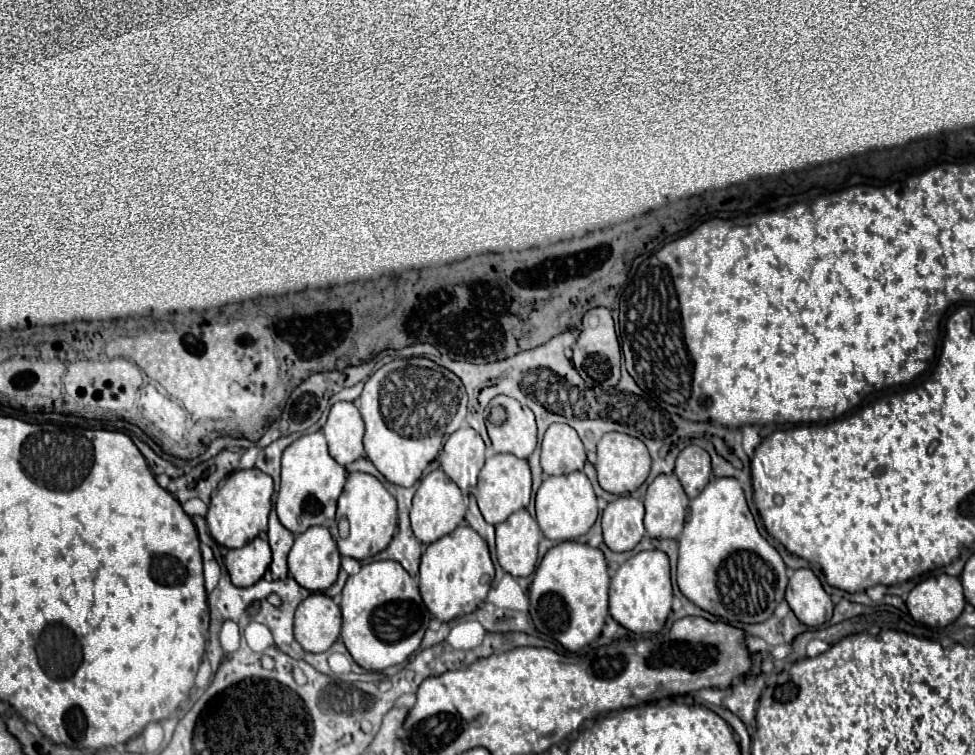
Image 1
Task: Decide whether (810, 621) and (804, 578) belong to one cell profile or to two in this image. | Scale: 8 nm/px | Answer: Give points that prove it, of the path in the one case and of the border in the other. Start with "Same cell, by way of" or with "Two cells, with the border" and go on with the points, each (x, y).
Same cell, by way of (810, 600)

